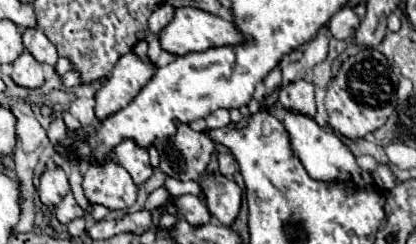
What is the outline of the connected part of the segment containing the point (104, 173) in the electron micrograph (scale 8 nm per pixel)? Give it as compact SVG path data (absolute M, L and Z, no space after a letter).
M91 163L83 177L83 191L89 203L105 205L107 209L127 209L137 199L137 187L131 175L117 163Z

